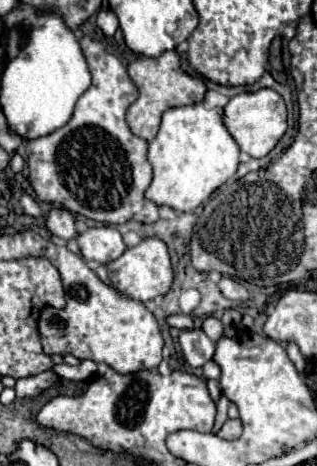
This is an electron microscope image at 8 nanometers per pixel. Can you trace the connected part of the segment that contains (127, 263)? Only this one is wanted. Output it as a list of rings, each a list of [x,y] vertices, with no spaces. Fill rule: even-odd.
[[[145,237],[141,245],[125,249],[125,253],[119,259],[107,263],[107,271],[113,287],[119,293],[125,293],[131,299],[137,299],[143,303],[149,299],[155,299],[157,295],[165,295],[173,283],[173,269],[171,269],[167,245],[157,237]]]

